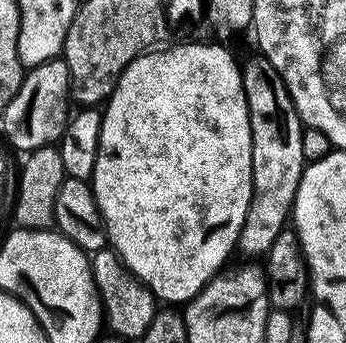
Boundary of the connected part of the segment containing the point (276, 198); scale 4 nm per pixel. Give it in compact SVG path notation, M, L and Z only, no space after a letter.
M254 54L241 64L243 89L249 106L251 145L253 146L253 190L249 210L245 214L245 226L241 226L238 251L241 253L265 254L273 246L277 234L289 224L291 210L297 198L297 186L303 177L303 132L305 125L300 120L291 101L289 90L262 54Z

